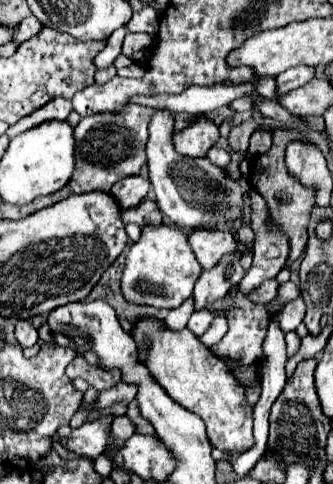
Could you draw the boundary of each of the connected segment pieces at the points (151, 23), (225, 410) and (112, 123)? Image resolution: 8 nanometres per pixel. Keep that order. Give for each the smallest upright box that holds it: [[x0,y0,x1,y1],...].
[[127,6,159,36],[133,318,253,454],[43,104,155,206]]

